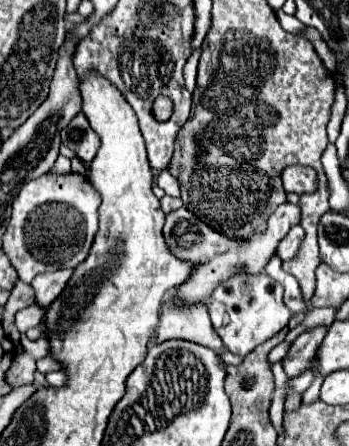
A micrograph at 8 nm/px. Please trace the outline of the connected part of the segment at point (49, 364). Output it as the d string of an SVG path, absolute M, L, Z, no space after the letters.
M46 356L45 358L38 360L37 365L38 365L37 370L44 375L52 371L60 370L63 367L59 362L54 360L51 356Z

